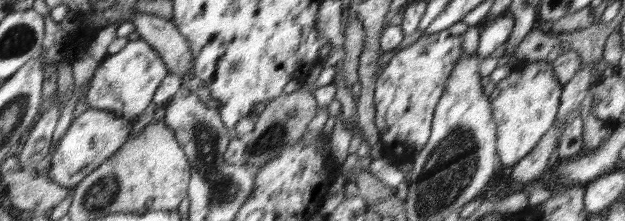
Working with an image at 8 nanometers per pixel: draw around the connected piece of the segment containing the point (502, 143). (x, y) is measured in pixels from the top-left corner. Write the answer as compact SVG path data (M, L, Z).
M546 60L524 61L524 63L526 66L513 70L512 74L496 85L492 95L488 96L492 116L497 124L496 150L499 167L513 167L524 156L527 156L546 134L546 131L554 125L553 122L559 109L562 85L554 79L554 66Z

